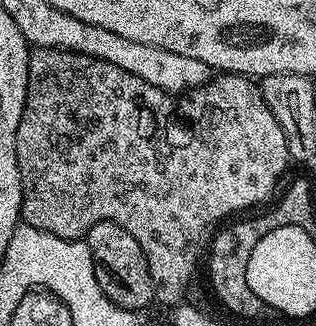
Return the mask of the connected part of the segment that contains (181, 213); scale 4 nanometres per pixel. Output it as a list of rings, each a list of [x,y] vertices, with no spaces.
[[[31,47],[28,58],[28,86],[26,87],[26,101],[20,118],[20,126],[16,130],[16,162],[20,170],[22,183],[22,215],[21,219],[28,226],[36,230],[44,230],[48,234],[56,234],[56,238],[65,240],[81,240],[86,231],[93,226],[107,220],[116,222],[116,226],[124,226],[136,242],[140,242],[140,250],[144,250],[144,258],[148,258],[148,274],[152,274],[152,290],[154,299],[160,305],[173,306],[183,303],[187,299],[186,291],[190,288],[190,279],[194,276],[198,264],[198,243],[206,232],[209,224],[217,220],[225,221],[235,214],[242,214],[245,208],[258,204],[270,196],[270,191],[278,184],[286,164],[291,163],[290,151],[284,138],[284,130],[276,118],[272,118],[272,110],[262,97],[262,89],[249,76],[237,74],[218,74],[201,84],[198,88],[191,88],[181,97],[177,104],[175,97],[156,85],[149,84],[144,78],[137,77],[112,62],[97,60],[91,56],[84,56],[79,52],[62,52],[59,48]]]

